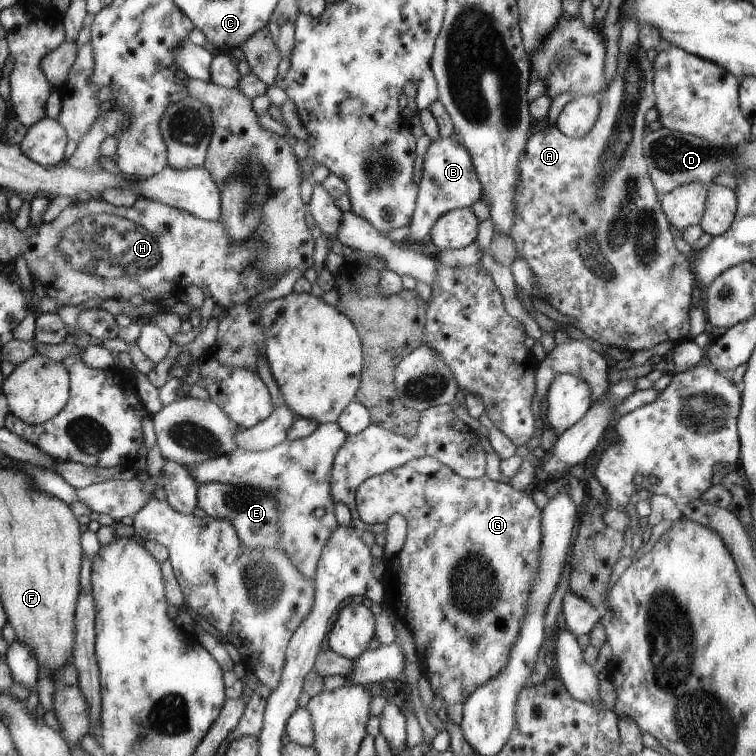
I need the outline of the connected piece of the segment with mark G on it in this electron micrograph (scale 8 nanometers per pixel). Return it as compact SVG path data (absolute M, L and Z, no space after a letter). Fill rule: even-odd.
M428 455L412 459L394 470L366 478L358 486L355 499L358 516L366 526L385 523L394 514L400 514L406 518L408 530L404 546L394 559L386 562L385 568L383 568L384 574L381 583L386 591L384 602L396 619L403 622L411 631L422 674L430 682L433 692L442 698L442 702L446 706L452 706L458 702L464 703L479 686L494 678L511 661L512 646L520 638L520 628L524 626L524 616L528 612L528 594L531 593L532 584L536 582L536 570L540 564L540 548L543 545L542 510L536 506L530 494L526 494L526 491L515 490L510 483L493 481L486 475L484 478L477 479L462 478L451 467Z

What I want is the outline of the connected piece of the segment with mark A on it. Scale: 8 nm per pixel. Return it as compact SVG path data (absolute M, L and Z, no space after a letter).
M620 14L620 38L618 38L618 64L616 64L616 74L612 76L612 82L606 86L606 90L600 93L600 114L599 120L592 126L590 133L582 138L570 138L562 134L556 125L546 125L546 128L538 130L531 134L524 146L524 152L520 154L518 170L520 170L520 181L516 184L515 204L517 205L518 216L510 236L514 241L517 256L524 258L532 268L532 272L538 278L540 284L540 296L548 301L550 306L556 308L558 312L576 320L575 326L578 327L588 338L600 342L604 347L622 348L622 350L631 350L633 353L637 350L646 350L660 344L664 341L678 343L678 340L684 340L684 312L688 312L692 304L692 272L690 264L684 258L684 254L676 248L674 236L668 224L668 216L660 208L658 192L651 178L650 167L647 165L646 156L642 156L642 138L644 138L644 126L646 126L646 112L654 106L656 94L652 86L654 78L654 68L652 62L646 56L646 50L640 46L638 40L638 20L626 14Z

